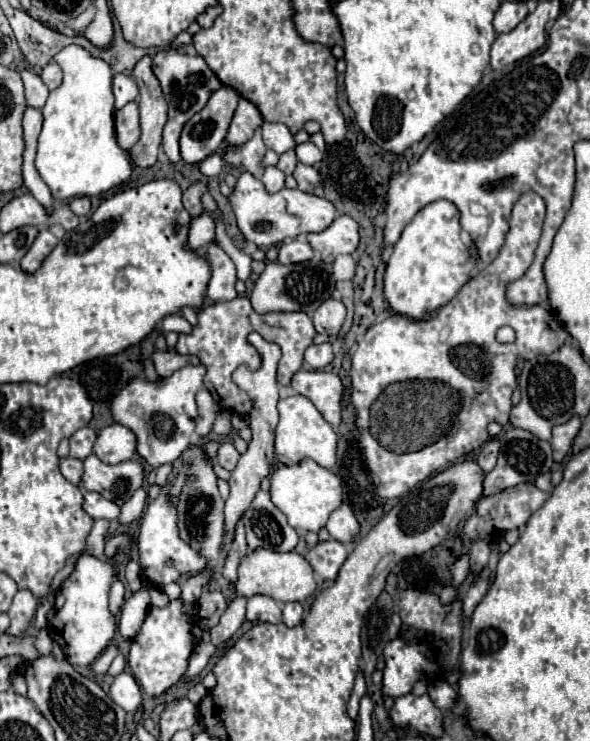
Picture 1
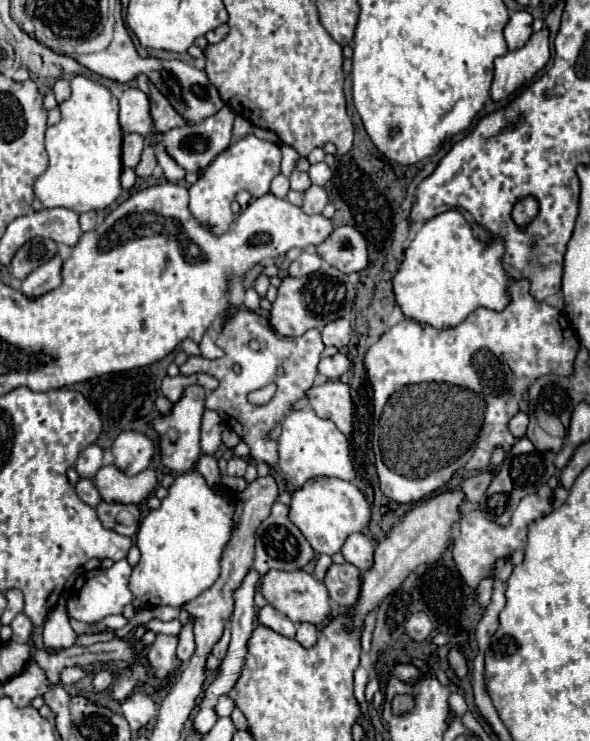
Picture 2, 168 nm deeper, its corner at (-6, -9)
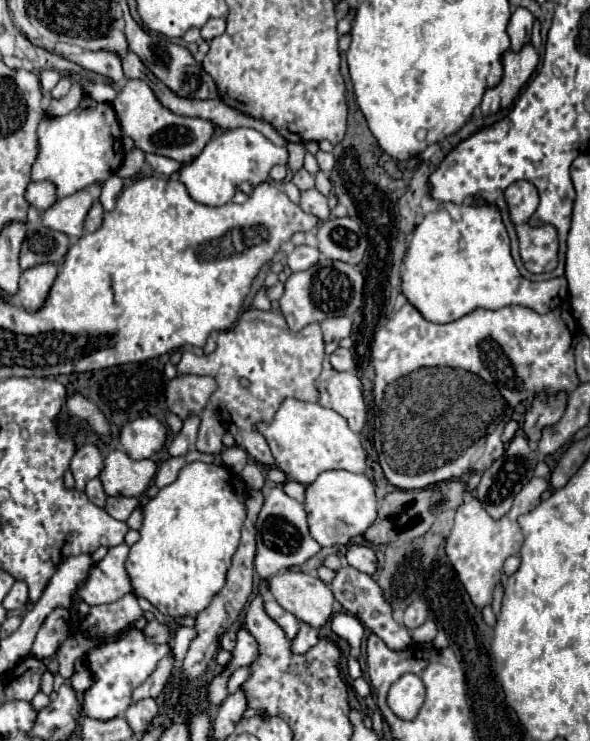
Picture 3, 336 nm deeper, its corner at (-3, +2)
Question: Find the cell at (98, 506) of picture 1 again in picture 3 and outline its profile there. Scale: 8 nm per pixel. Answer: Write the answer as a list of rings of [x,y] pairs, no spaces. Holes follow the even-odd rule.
[[[110,496],[106,498],[104,510],[116,518],[116,520],[128,520],[128,516],[138,506],[138,498],[126,498],[126,496]]]

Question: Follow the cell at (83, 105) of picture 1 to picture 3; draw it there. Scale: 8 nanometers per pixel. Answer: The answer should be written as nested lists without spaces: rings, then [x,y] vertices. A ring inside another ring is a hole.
[[[84,94],[78,108],[66,116],[46,116],[38,126],[40,154],[32,166],[32,182],[52,182],[56,196],[64,198],[72,192],[80,192],[92,184],[104,184],[112,176],[124,158],[122,132],[116,120],[116,112],[106,102],[96,102]]]

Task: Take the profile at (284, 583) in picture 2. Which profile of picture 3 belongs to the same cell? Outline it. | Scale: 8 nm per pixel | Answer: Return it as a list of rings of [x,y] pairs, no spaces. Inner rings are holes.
[[[284,570],[268,580],[268,588],[284,610],[314,628],[326,624],[326,620],[334,614],[332,590],[320,578],[310,574]]]

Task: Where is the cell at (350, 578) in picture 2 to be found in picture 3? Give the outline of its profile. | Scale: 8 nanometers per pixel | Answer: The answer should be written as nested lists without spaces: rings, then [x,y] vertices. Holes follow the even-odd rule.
[[[346,564],[346,566],[342,566],[336,572],[334,580],[330,582],[330,590],[336,596],[336,600],[344,606],[344,610],[350,612],[350,614],[354,614],[354,616],[358,616],[364,622],[364,626],[368,626],[376,636],[380,636],[386,642],[388,648],[392,648],[392,650],[404,650],[404,648],[408,648],[412,644],[410,632],[404,626],[400,626],[398,622],[392,620],[392,608],[390,608],[390,604],[384,600],[380,586],[368,574],[364,574],[364,572],[360,572],[360,570],[356,570],[356,568],[352,568],[352,566]]]

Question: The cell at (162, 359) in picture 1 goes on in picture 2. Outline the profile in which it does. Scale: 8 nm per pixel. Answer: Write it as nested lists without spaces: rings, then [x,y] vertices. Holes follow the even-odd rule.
[[[183,375],[165,377],[165,379],[163,379],[163,385],[161,385],[161,391],[163,391],[163,395],[165,395],[171,403],[177,403],[177,401],[183,397],[183,391],[185,391],[189,385],[195,385],[195,383],[197,383],[197,375],[189,375],[189,377],[183,377]]]

